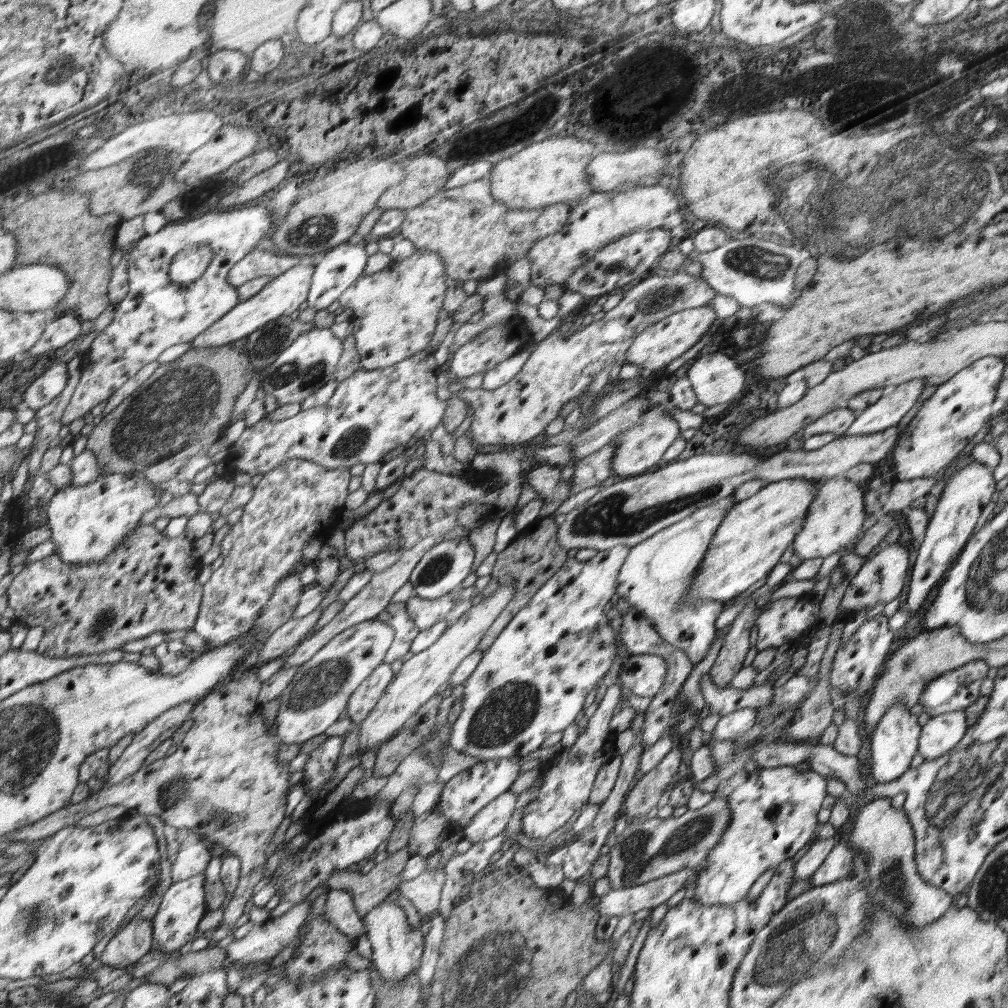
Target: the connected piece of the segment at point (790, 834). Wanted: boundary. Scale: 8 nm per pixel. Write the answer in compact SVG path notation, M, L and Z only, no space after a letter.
M794 766L762 769L752 775L742 771L722 782L714 792L715 797L729 800L733 820L694 880L692 899L702 905L741 902L762 872L793 858L820 829L816 814L829 794L826 792L827 779L812 770L802 773Z

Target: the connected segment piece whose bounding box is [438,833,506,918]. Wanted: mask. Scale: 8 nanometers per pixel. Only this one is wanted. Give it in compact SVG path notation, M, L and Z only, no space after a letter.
M504 833L485 840L483 843L474 844L464 854L454 855L444 866L446 880L441 890L441 899L438 912L447 918L455 905L461 890L466 885L471 885L474 876L491 864L492 855L500 851L506 842Z

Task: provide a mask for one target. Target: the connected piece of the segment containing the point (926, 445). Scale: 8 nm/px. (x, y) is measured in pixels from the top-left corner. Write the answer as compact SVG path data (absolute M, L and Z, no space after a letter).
M985 356L952 376L926 399L893 448L898 480L934 476L966 445L975 443L983 433L982 426L996 413L997 387L1003 371L1002 357Z

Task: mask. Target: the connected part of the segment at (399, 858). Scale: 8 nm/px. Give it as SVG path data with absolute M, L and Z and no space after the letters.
M407 845L405 848L388 856L384 862L370 865L365 870L357 870L354 872L336 871L329 882L326 883L326 886L329 889L346 890L346 892L350 892L356 913L364 918L370 910L384 901L390 892L396 891L396 888L402 884L400 876L402 875L402 872L404 872L404 868L406 868L410 858L415 855L417 855L415 848L411 848L411 846Z

